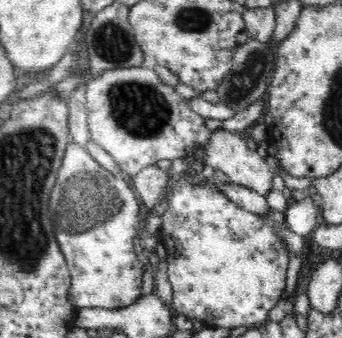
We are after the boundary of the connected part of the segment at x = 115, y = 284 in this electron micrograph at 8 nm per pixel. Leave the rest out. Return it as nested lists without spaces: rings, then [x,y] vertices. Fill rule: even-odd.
[[[71,142],[65,150],[56,184],[55,192],[51,194],[51,210],[57,216],[55,218],[57,241],[70,271],[71,289],[67,296],[69,301],[76,308],[109,308],[109,310],[133,304],[141,295],[144,272],[139,263],[138,240],[143,229],[139,220],[139,202],[135,198],[135,190],[125,181],[125,176],[117,177],[111,174],[97,163],[84,147],[74,142]]]

